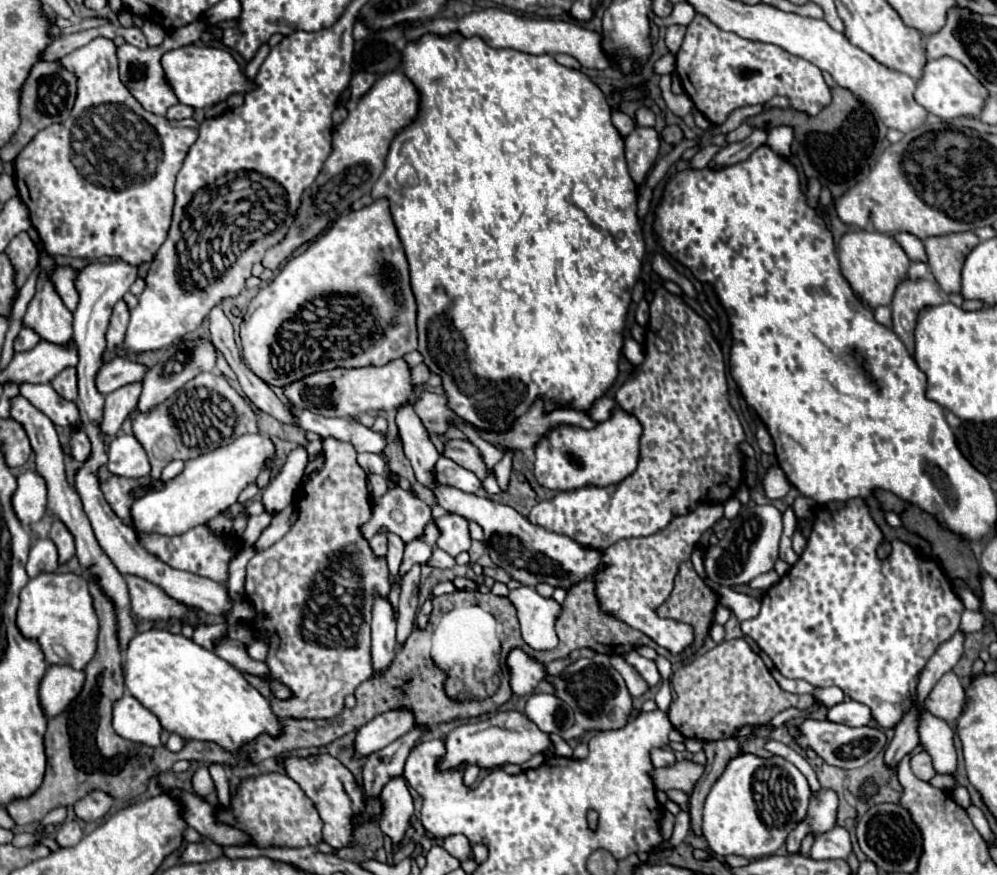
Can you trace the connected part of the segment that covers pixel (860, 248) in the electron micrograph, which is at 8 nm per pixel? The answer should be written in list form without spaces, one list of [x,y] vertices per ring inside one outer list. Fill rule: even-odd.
[[[862,229],[848,231],[840,239],[838,261],[840,261],[842,275],[846,277],[846,281],[854,289],[854,293],[858,293],[858,299],[864,301],[866,305],[870,305],[872,309],[876,309],[880,305],[890,305],[894,289],[906,277],[906,271],[910,265],[910,259],[906,257],[904,249],[898,245],[898,241],[892,235],[878,233],[878,231],[868,233]]]

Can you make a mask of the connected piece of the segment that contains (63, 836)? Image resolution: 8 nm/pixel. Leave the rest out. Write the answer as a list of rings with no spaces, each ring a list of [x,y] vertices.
[[[66,821],[56,831],[56,843],[60,847],[74,847],[82,839],[82,829],[76,821]]]

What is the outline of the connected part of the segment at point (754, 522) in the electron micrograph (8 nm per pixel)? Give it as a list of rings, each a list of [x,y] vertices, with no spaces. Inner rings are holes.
[[[754,501],[746,503],[738,517],[730,521],[730,527],[720,539],[718,547],[710,547],[704,555],[708,579],[720,585],[736,585],[774,571],[782,529],[782,513],[774,505],[756,505]]]

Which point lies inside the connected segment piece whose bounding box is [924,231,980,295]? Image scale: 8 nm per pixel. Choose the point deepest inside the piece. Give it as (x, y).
(946, 255)

